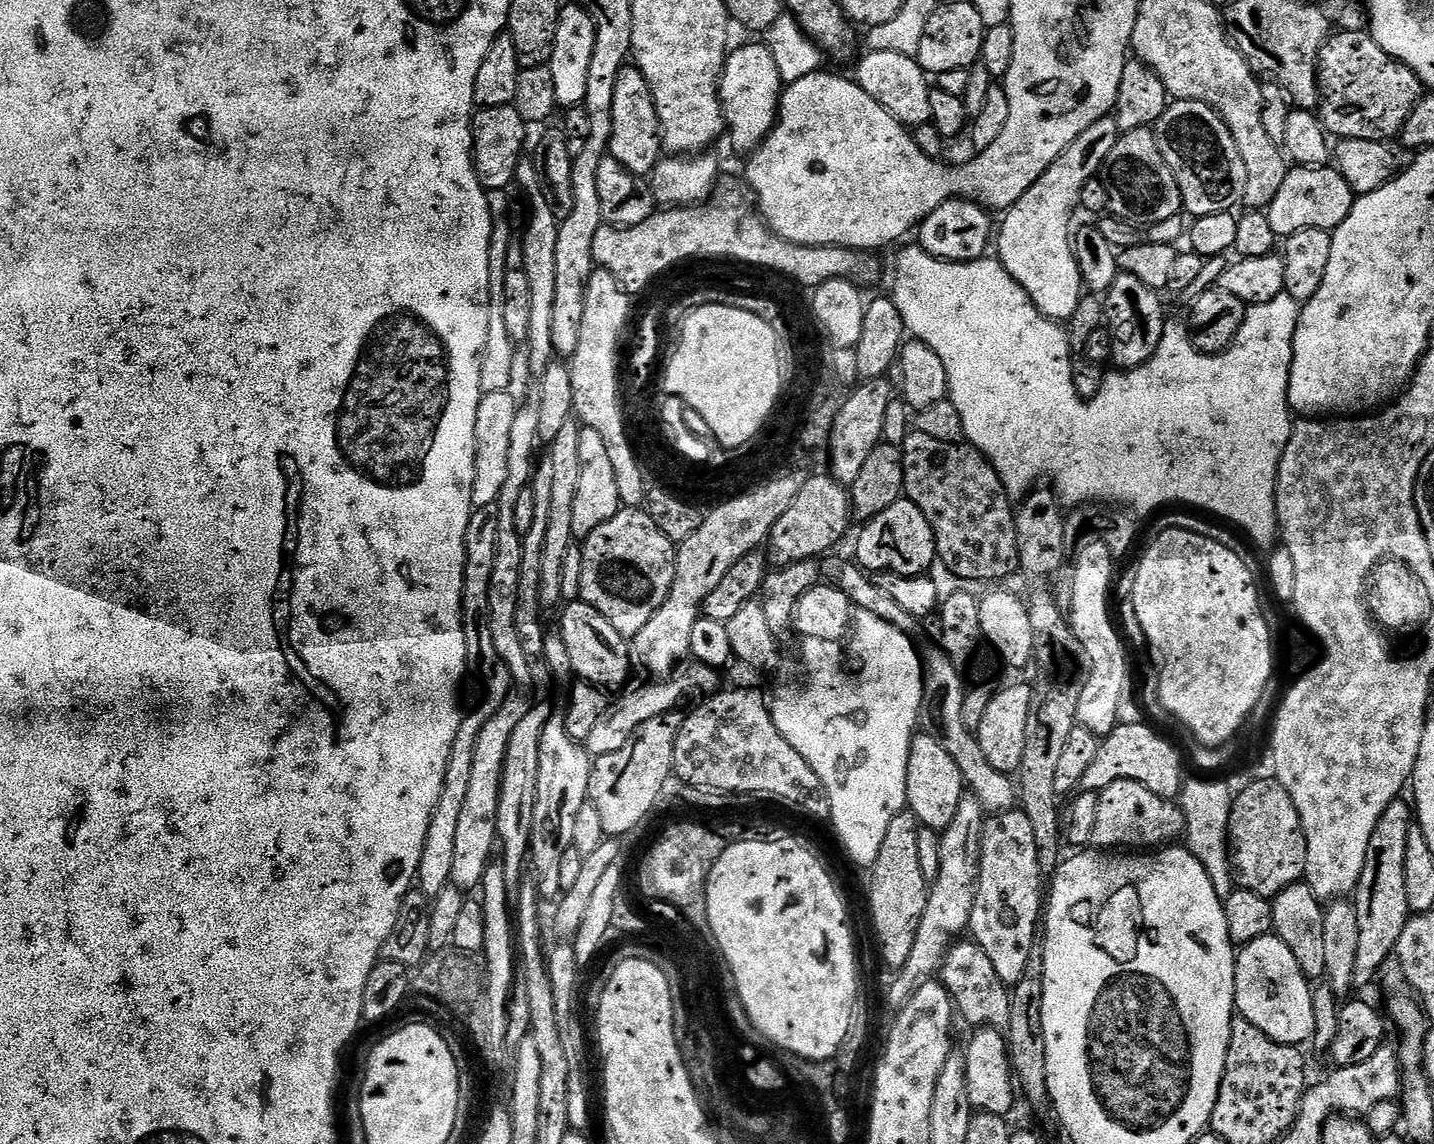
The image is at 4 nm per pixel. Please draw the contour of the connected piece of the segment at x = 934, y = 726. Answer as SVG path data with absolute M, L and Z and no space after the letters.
M939 646L923 649L924 664L924 697L918 717L923 731L933 736L958 762L958 770L964 775L964 783L970 789L971 795L989 813L995 814L1011 809L1017 803L1018 792L1005 773L994 770L990 762L986 762L986 754L982 754L982 746L976 740L976 733L964 724L964 698L966 687L961 669L956 662L944 653Z

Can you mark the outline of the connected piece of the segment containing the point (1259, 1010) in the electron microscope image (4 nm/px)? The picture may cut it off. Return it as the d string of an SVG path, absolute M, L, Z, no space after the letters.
M1275 934L1258 938L1239 949L1234 974L1236 1012L1279 1044L1304 1046L1311 1041L1314 1031L1312 989L1294 954L1290 954L1290 946Z

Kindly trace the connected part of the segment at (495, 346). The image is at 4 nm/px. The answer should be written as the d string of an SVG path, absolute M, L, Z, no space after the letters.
M499 188L488 192L488 205L493 212L492 217L492 241L490 242L490 326L486 330L486 350L482 358L482 374L480 375L481 393L506 392L513 386L512 375L516 372L516 348L517 341L510 338L506 331L506 322L502 313L502 285L506 283L506 258L508 257L508 245L513 243L514 236L508 229L508 220L500 216L508 208L508 195L505 189Z

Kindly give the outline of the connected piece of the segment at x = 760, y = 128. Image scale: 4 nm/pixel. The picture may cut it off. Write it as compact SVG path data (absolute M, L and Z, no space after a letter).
M744 44L729 51L724 72L720 75L720 109L724 111L726 136L732 139L734 151L751 154L764 143L776 125L781 95L778 66L774 66L767 44Z

